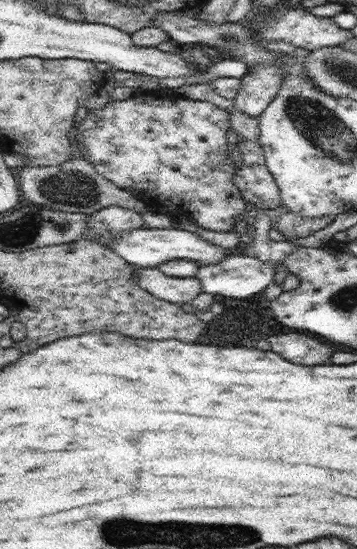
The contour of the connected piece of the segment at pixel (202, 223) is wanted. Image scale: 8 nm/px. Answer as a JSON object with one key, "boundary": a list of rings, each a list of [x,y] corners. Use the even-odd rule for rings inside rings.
{"boundary":[[[139,89],[133,91],[129,99],[109,101],[103,109],[87,113],[79,125],[73,125],[77,131],[75,139],[85,147],[85,159],[101,177],[143,199],[149,211],[163,213],[171,219],[187,217],[187,221],[209,231],[235,231],[235,217],[245,213],[245,199],[233,183],[235,165],[227,157],[225,133],[229,127],[229,113],[223,109],[205,101],[191,101],[157,89]]]}

